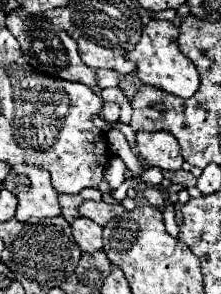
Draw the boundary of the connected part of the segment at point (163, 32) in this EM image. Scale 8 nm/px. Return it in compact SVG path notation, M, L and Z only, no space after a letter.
M149 21L149 25L143 29L143 35L137 43L137 47L129 53L129 59L137 65L137 75L143 85L157 87L161 91L167 91L171 95L189 99L189 95L195 95L199 89L199 73L195 65L179 51L177 47L177 27L171 21Z

